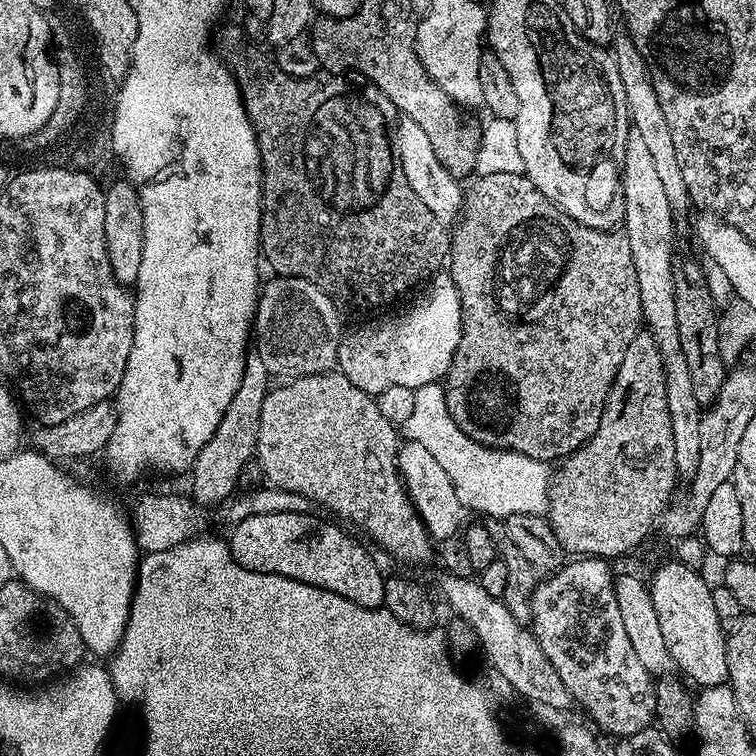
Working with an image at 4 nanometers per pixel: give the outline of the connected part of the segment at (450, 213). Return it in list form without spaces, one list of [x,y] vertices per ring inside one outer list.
[[[400,116],[397,121],[396,132],[394,128],[391,141],[398,171],[406,178],[410,190],[414,190],[419,200],[430,209],[430,214],[434,214],[434,218],[438,218],[445,226],[451,225],[459,217],[460,209],[464,206],[465,189],[461,181],[451,176],[442,166],[442,162],[438,162],[434,146],[430,146],[430,138],[422,131],[422,126],[414,122],[414,118]]]

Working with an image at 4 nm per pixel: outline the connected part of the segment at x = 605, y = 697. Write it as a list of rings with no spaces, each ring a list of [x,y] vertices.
[[[604,558],[569,561],[537,583],[532,595],[530,631],[538,646],[542,646],[542,654],[550,658],[550,666],[558,670],[562,686],[566,686],[577,705],[581,704],[588,711],[589,718],[615,738],[633,736],[656,719],[656,680],[646,666],[638,662],[638,654],[634,654],[634,646],[630,646],[630,638],[626,638],[626,625],[622,623],[622,610],[618,610],[616,582],[614,572],[608,569],[609,561]]]

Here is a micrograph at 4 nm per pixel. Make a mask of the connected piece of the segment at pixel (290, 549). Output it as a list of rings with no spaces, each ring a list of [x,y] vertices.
[[[306,512],[254,514],[254,518],[246,518],[246,522],[231,529],[232,557],[246,566],[246,570],[294,578],[298,582],[342,594],[342,598],[358,606],[381,607],[385,573],[380,573],[375,558],[354,537],[347,536],[339,528],[339,523],[328,520],[319,520],[316,514]]]

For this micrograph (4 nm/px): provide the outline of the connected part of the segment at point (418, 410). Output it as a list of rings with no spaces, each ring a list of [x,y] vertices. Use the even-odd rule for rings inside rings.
[[[443,383],[427,384],[416,389],[414,410],[402,426],[409,441],[426,446],[430,455],[442,465],[442,470],[458,490],[458,502],[466,510],[481,512],[484,518],[509,516],[539,516],[548,511],[550,468],[543,460],[526,458],[526,454],[507,452],[501,448],[483,448],[474,442],[454,422],[446,406]]]

